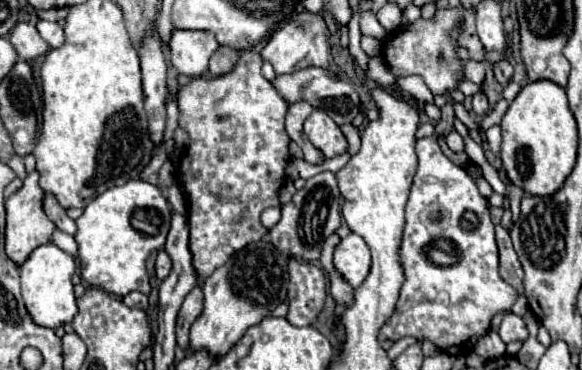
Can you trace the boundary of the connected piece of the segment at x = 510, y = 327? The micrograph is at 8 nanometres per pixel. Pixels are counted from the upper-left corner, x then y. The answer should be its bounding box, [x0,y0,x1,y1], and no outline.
[498,312,528,344]

